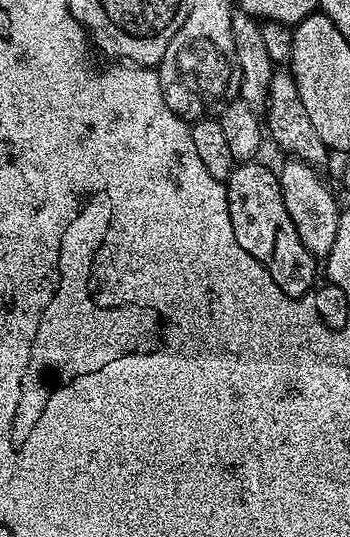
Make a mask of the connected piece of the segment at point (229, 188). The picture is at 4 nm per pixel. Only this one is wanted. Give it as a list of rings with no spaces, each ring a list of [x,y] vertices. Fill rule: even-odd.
[[[255,160],[235,165],[225,181],[232,232],[236,232],[240,248],[264,264],[268,276],[276,280],[278,293],[300,298],[315,289],[319,281],[318,272],[320,276],[320,262],[308,252],[308,248],[304,248],[304,244],[300,244],[300,232],[296,232],[292,216],[288,216],[288,208],[284,208],[284,196],[280,196],[277,173],[260,163]]]

